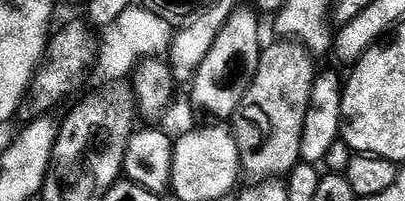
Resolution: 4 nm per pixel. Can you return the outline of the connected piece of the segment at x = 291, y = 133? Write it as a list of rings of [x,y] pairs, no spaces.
[[[296,39],[277,41],[264,49],[257,76],[233,122],[240,165],[259,180],[290,173],[299,164],[305,115],[317,79],[314,55],[303,43]]]

